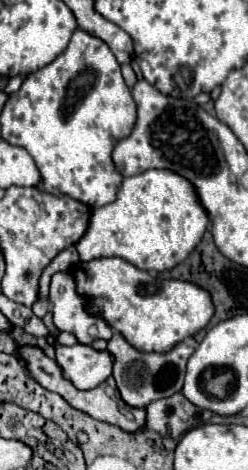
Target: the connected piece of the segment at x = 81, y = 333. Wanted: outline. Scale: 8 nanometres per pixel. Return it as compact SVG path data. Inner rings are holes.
M57 272L53 276L49 302L53 304L55 326L63 332L71 332L81 344L91 344L97 338L109 340L109 336L113 336L111 326L101 316L85 310L89 300L77 292L71 272ZM91 326L97 326L97 334L89 334Z

